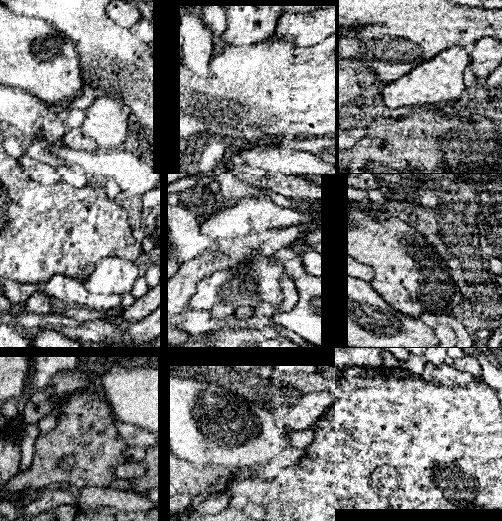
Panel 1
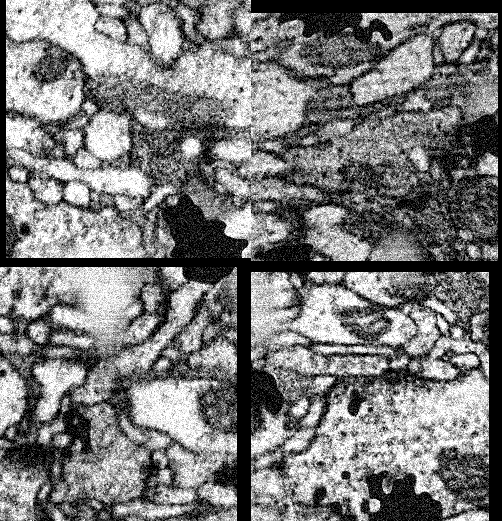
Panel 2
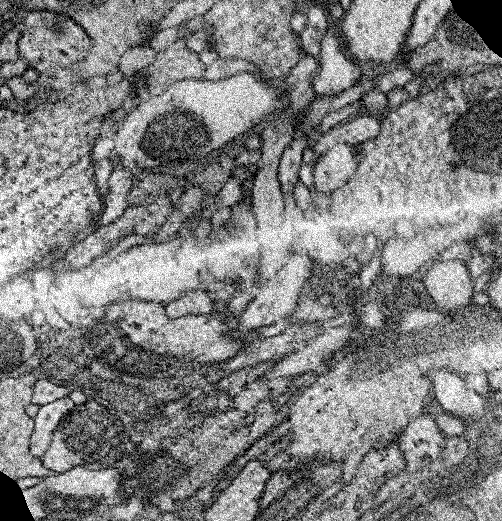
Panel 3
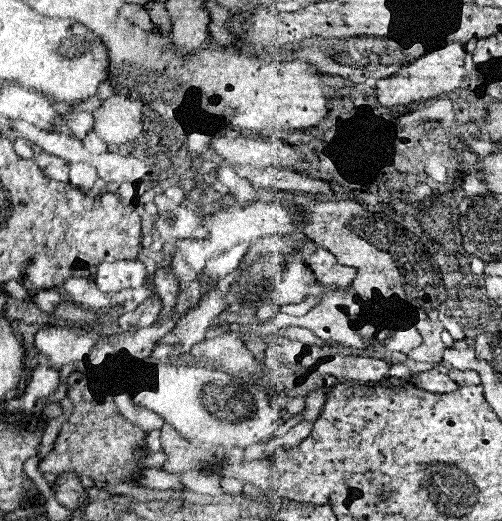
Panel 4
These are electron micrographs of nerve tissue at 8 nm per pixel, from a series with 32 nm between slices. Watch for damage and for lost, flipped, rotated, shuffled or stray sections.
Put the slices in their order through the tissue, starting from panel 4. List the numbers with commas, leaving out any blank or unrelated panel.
4, 2, 3, 1

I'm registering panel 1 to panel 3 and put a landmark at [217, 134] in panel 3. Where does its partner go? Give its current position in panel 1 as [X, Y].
[192, 394]

